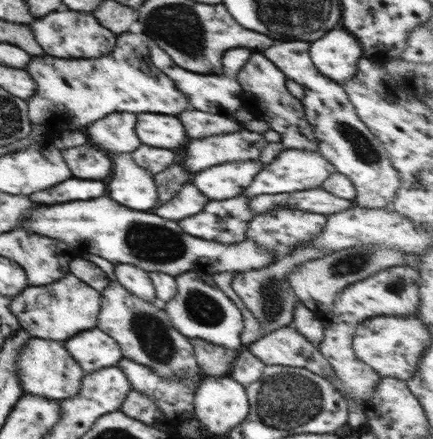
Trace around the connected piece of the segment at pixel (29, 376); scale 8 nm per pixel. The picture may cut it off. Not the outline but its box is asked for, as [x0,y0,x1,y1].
[16,337,85,399]

